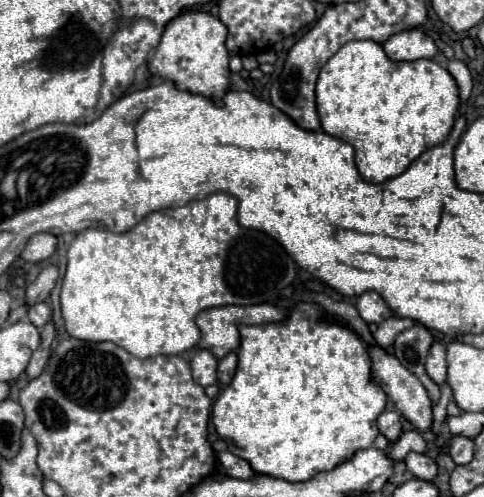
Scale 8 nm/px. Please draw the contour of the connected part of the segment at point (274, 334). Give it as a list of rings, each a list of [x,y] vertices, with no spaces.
[[[299,301],[285,313],[281,323],[241,325],[237,373],[213,403],[213,425],[229,451],[245,459],[255,473],[285,481],[307,481],[321,471],[331,471],[355,451],[373,445],[379,435],[377,417],[385,411],[387,395],[373,381],[371,357],[357,333],[327,315],[321,305]]]

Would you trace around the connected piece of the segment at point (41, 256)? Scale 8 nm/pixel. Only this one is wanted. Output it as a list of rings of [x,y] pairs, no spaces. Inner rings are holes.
[[[35,233],[29,239],[29,243],[27,243],[25,251],[21,253],[21,257],[25,261],[37,263],[37,261],[49,259],[55,253],[55,249],[57,249],[57,237],[55,235],[51,235],[51,233]]]

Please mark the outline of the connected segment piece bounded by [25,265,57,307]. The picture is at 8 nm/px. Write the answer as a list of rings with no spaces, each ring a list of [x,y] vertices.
[[[55,265],[45,267],[39,273],[39,277],[27,287],[27,291],[25,291],[25,305],[31,307],[35,303],[45,301],[51,295],[51,289],[53,289],[55,281],[57,281],[57,267]]]

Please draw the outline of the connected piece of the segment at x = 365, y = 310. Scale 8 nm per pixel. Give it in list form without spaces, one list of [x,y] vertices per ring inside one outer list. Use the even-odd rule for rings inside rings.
[[[367,291],[357,299],[357,311],[367,323],[381,323],[393,315],[381,295],[375,291]]]

